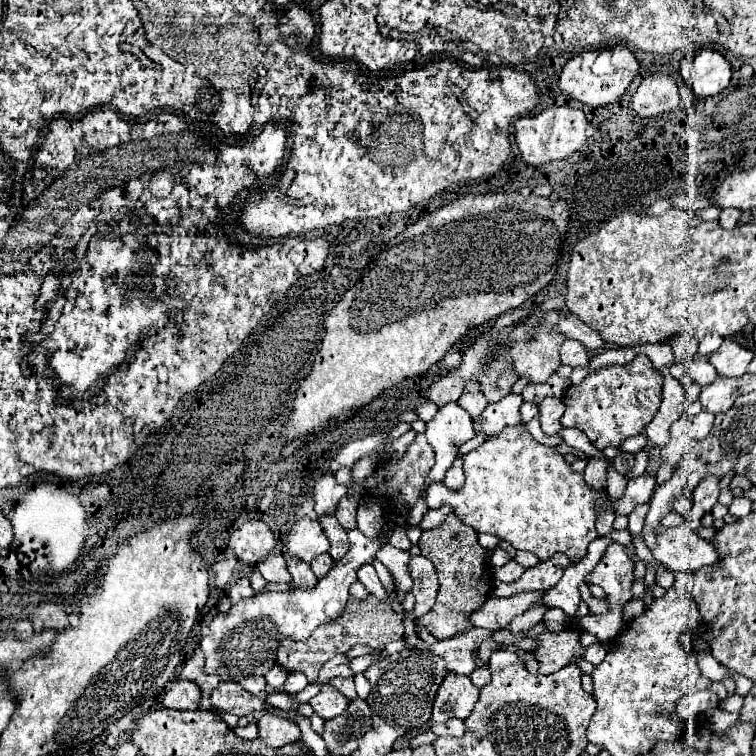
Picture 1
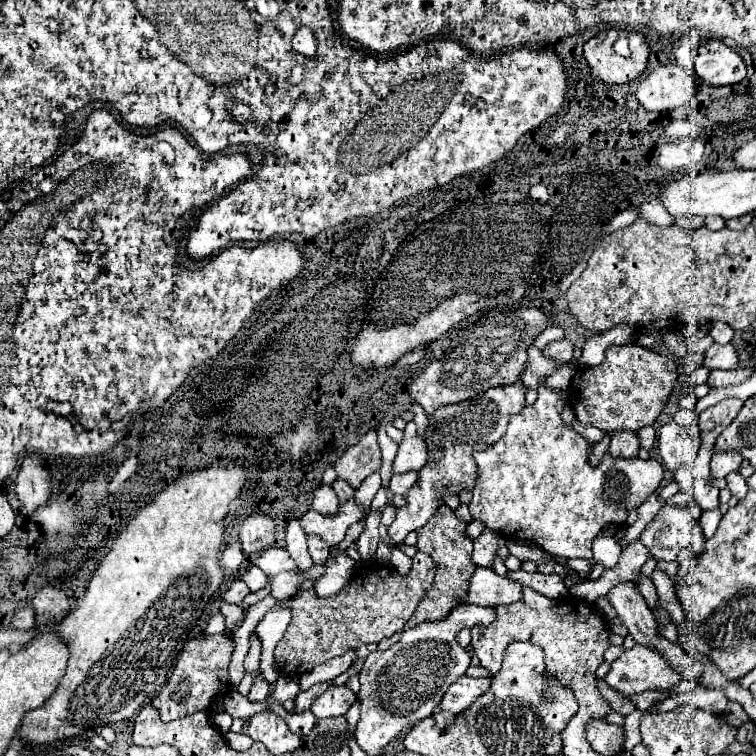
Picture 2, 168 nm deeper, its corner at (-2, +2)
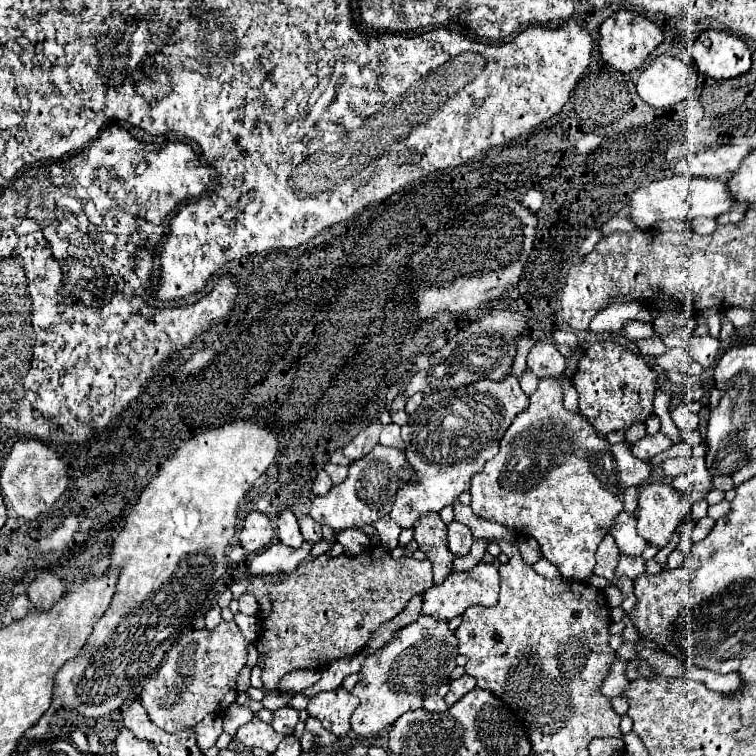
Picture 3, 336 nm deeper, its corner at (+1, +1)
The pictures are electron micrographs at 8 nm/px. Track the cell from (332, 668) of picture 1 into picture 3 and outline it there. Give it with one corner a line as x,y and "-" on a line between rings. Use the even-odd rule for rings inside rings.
283,707
283,709
277,709
275,711
275,717
273,717
273,729
281,735
291,735
295,731
295,725
299,723
299,711
293,709
293,707

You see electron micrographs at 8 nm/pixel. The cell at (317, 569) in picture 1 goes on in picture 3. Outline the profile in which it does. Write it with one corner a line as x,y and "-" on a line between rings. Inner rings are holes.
305,515
305,517
299,519
299,527
301,527
303,539
305,539
307,543
313,543
313,545
315,545
315,543
321,541
321,525
315,523
309,515

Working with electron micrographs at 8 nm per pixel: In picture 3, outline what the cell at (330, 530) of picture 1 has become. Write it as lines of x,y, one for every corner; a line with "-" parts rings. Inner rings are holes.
319,471
319,475
317,475
317,479
315,479
315,483
313,483
313,495
315,497
321,497
321,495
327,495
329,493
329,489
331,489
331,479
325,475
325,471

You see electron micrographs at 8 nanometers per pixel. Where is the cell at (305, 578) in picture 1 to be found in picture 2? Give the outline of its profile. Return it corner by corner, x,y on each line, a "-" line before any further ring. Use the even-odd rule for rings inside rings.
290,520
288,528
286,528
286,550
290,552
290,556
294,558
296,566
302,570
310,570
314,566
310,554
308,554
308,546
306,546
306,534
300,526
298,520

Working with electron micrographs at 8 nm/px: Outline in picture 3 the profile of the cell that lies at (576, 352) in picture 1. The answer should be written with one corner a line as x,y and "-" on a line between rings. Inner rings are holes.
539,341
533,345
533,349
527,355
527,367
537,377
553,377
553,375
561,375
565,371
567,361
553,343

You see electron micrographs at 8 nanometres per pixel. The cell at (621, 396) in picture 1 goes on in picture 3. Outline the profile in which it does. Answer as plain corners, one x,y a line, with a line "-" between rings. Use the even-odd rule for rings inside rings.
613,341
593,343
579,359
571,383
579,393
581,415
585,415
587,421
595,427
595,431
599,431
601,435
629,429
635,421
649,419
653,415
651,411
655,391
659,389
659,377
647,365
647,361
641,355
635,355

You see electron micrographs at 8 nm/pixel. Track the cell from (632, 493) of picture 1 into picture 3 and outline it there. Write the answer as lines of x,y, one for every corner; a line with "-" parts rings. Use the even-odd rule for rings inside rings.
563,375
539,379
539,387
529,401
529,407
517,415
505,431
499,443
499,453
473,477
471,509
477,517
501,523
517,535
537,539
543,555
559,567
565,579
581,581
585,575
591,575
597,545
607,535
613,519
623,511
625,489
647,483
653,469
647,461
637,459
627,443
607,443
583,415
573,415
563,409

